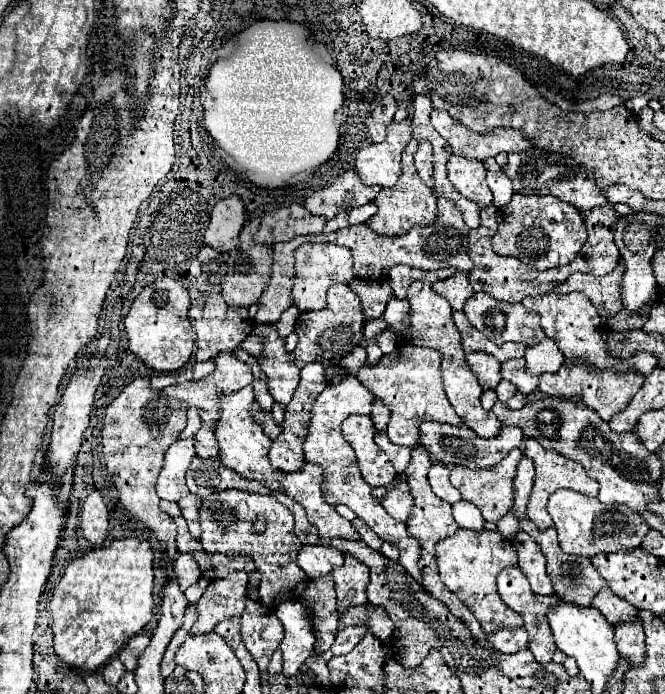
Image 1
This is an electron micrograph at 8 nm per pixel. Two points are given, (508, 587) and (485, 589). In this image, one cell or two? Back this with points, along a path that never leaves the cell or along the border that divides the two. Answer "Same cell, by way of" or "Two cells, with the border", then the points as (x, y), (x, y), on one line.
Two cells, with the border (517, 565), (507, 566), (497, 576), (496, 587), (503, 602), (511, 610), (514, 610), (523, 617), (522, 627)

